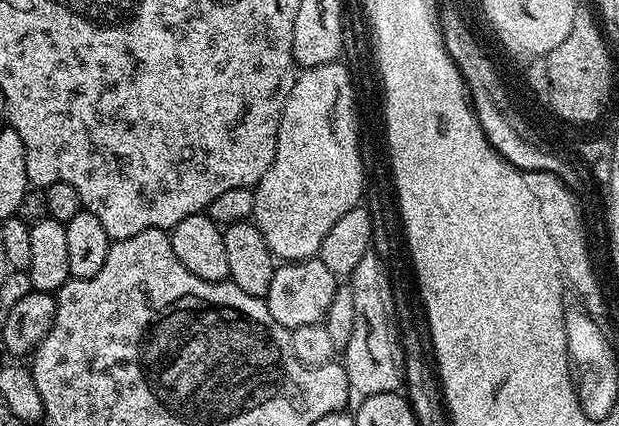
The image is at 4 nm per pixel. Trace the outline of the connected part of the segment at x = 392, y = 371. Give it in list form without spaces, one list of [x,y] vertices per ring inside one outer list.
[[[377,254],[365,256],[355,266],[351,277],[351,287],[355,294],[355,330],[351,330],[351,342],[343,349],[345,373],[349,379],[349,387],[358,397],[371,394],[387,394],[398,391],[405,380],[405,354],[401,344],[402,333],[399,331],[396,306],[393,300],[394,281],[389,281],[385,273],[387,264]]]

